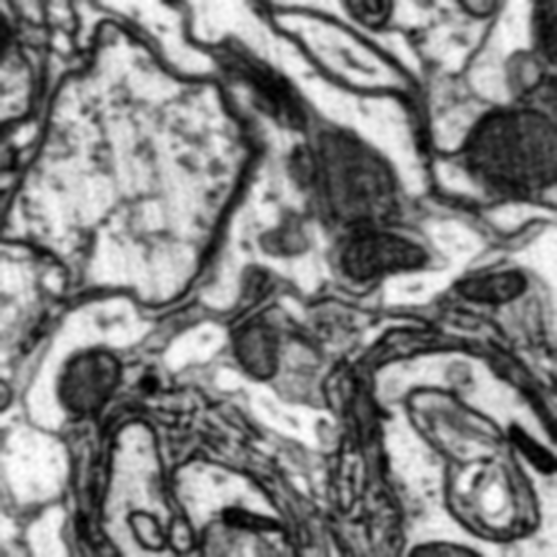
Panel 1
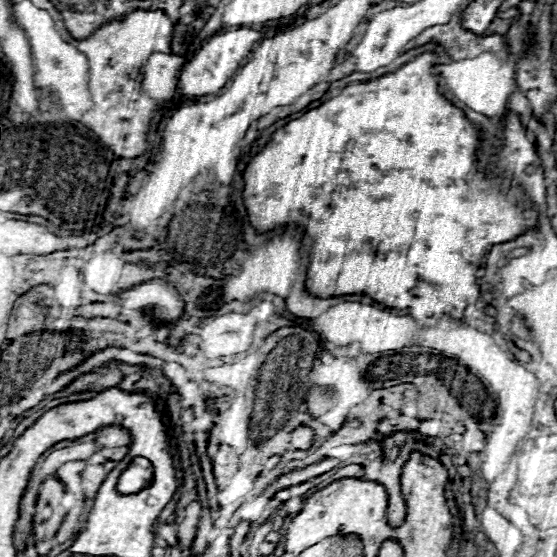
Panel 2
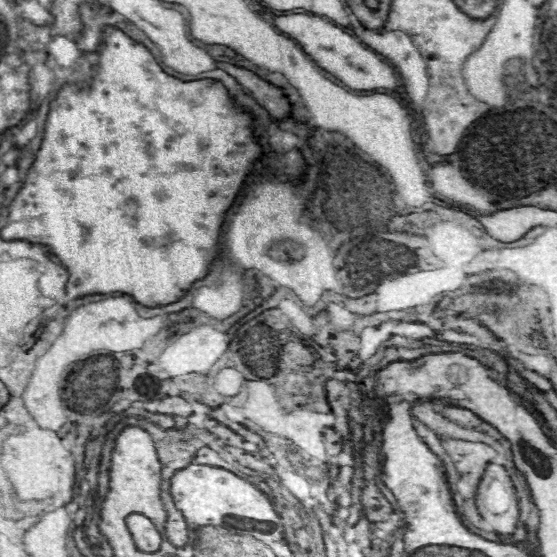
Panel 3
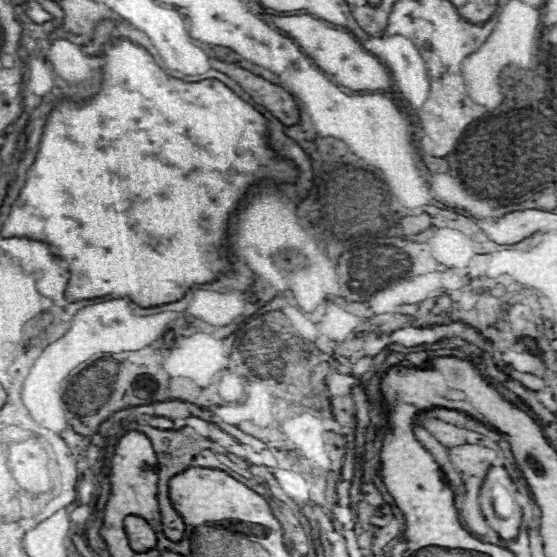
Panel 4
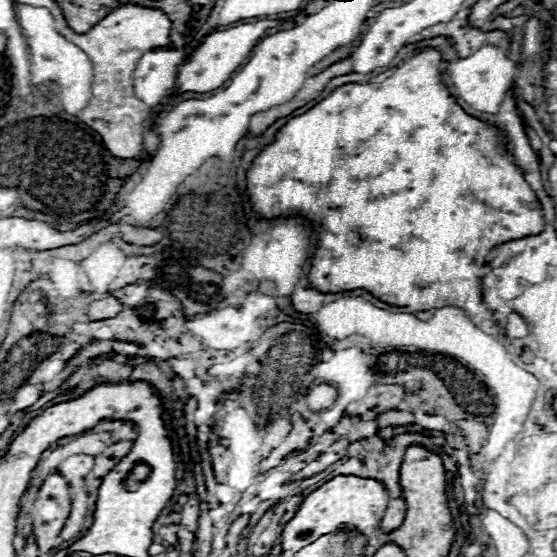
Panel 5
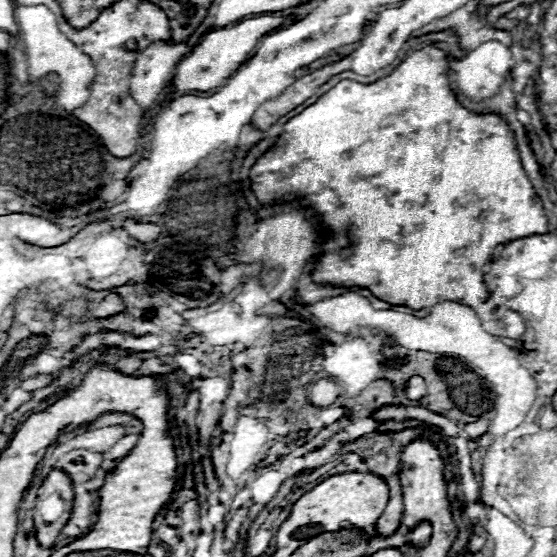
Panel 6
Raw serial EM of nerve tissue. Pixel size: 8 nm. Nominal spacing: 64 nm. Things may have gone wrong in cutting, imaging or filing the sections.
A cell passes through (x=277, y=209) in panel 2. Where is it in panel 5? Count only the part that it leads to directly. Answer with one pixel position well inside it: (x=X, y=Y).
(x=408, y=194)

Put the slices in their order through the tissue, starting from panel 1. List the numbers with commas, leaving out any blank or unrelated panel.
1, 3, 4, 6, 5, 2

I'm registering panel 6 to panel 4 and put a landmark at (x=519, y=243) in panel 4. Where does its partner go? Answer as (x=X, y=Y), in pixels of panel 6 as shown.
(x=37, y=243)

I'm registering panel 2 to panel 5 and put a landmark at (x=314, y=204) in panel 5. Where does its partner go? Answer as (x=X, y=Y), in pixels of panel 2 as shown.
(x=314, y=204)

